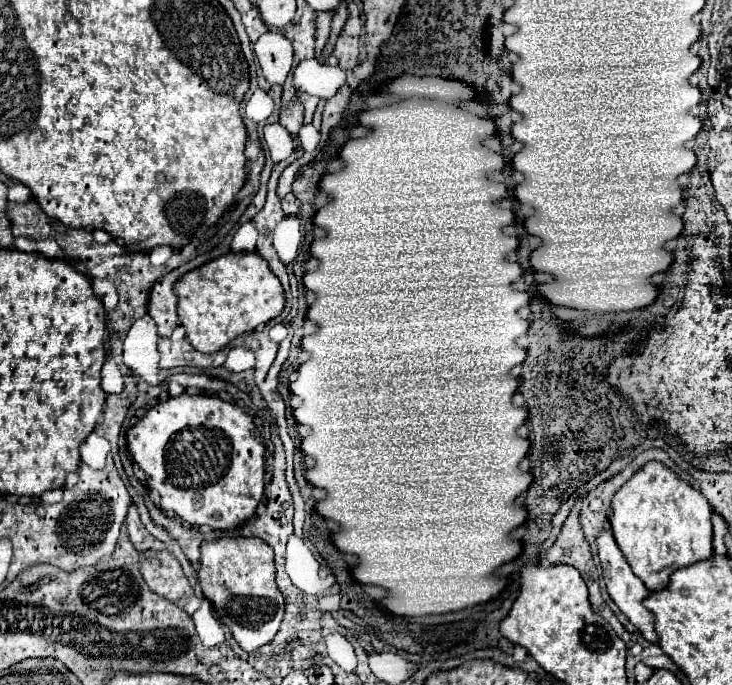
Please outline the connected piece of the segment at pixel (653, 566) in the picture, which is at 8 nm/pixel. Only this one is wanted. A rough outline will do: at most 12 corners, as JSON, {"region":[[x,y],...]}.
{"region":[[661,461],[613,495],[613,537],[651,591],[713,553],[709,501]]}

